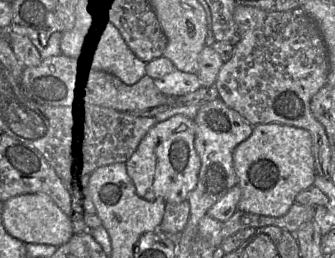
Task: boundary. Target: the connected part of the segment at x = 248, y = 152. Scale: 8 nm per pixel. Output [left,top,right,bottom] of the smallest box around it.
[233,124,317,218]

